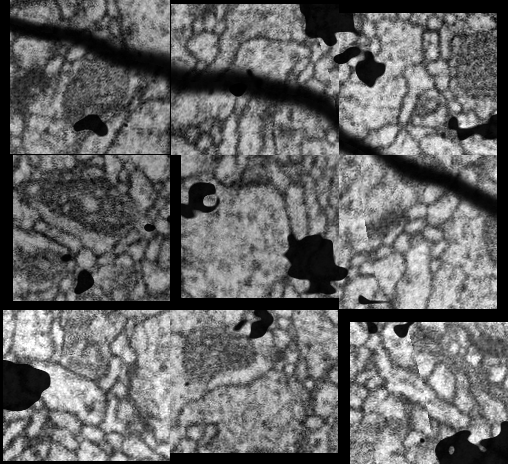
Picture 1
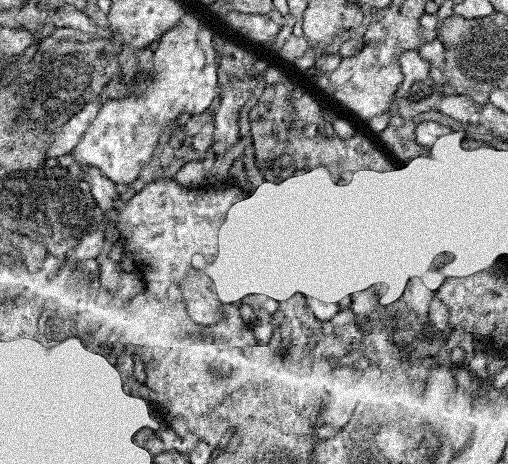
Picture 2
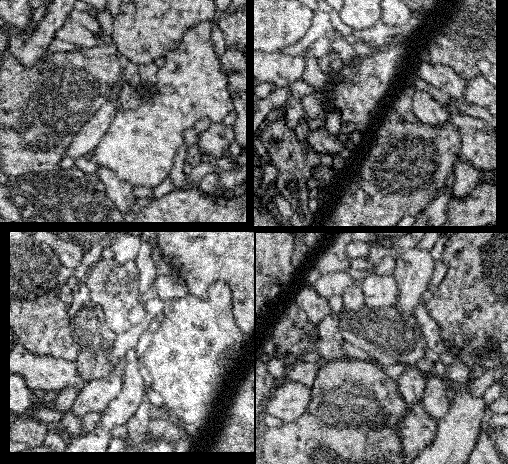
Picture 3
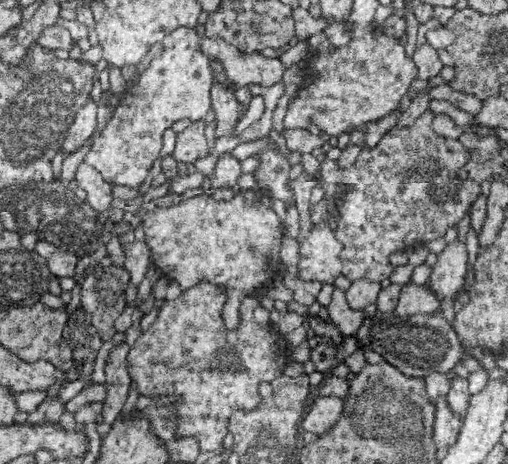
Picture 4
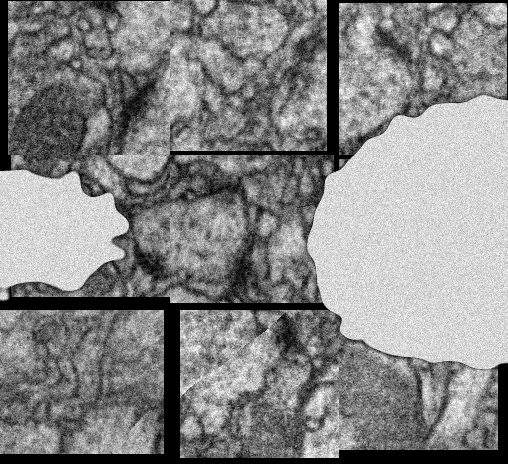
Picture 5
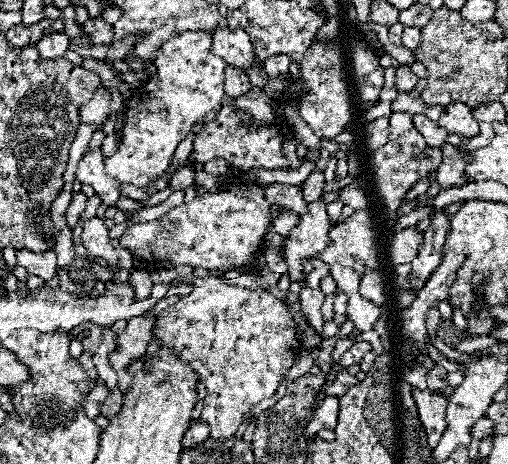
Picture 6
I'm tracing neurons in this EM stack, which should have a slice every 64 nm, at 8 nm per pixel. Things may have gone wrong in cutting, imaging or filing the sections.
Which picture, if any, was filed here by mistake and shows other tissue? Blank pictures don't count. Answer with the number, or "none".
none

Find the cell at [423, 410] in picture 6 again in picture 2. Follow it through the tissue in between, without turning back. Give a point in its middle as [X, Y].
[455, 432]

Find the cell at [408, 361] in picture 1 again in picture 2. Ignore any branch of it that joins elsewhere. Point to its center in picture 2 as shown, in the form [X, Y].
[364, 301]

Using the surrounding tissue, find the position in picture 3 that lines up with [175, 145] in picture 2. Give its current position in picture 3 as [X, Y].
[195, 153]

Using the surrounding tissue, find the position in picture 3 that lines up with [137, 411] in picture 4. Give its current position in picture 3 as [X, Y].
[156, 412]

